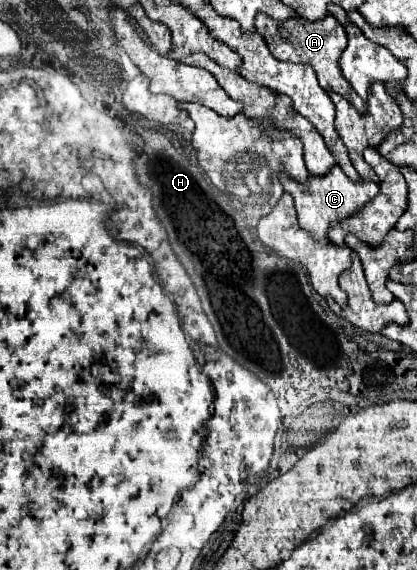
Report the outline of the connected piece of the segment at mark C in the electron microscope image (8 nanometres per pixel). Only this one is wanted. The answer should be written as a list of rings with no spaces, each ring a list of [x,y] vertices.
[[[335,166],[325,178],[309,176],[309,188],[303,188],[301,184],[287,178],[285,174],[281,180],[281,186],[295,200],[299,226],[305,232],[311,232],[311,238],[315,238],[315,240],[327,240],[329,226],[333,220],[347,220],[349,216],[355,216],[367,202],[371,202],[379,194],[379,186],[375,182],[365,182],[365,180],[353,182],[343,174],[343,170],[339,166]]]

